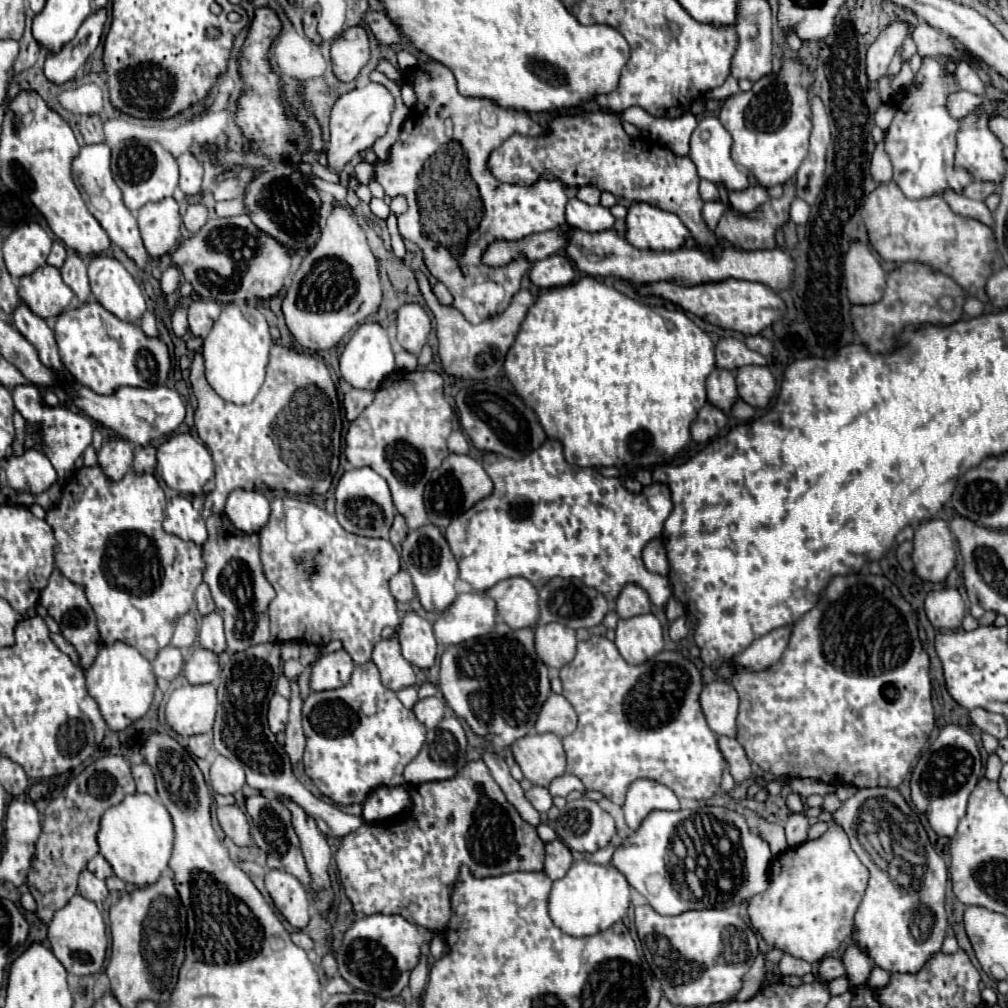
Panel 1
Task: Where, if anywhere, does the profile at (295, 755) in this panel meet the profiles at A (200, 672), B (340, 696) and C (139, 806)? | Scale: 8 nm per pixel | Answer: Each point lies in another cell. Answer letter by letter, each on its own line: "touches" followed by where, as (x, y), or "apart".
A: apart
B: touches (303, 732)
C: apart

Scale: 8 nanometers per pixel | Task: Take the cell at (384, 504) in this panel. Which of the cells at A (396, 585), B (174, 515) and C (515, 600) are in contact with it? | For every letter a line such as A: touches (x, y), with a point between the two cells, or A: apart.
A: apart
B: apart
C: apart

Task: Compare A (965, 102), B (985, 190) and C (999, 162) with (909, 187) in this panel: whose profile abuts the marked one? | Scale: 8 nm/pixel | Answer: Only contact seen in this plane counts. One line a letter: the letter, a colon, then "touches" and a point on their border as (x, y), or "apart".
A: touches (948, 107)
B: touches (966, 186)
C: touches (955, 152)

